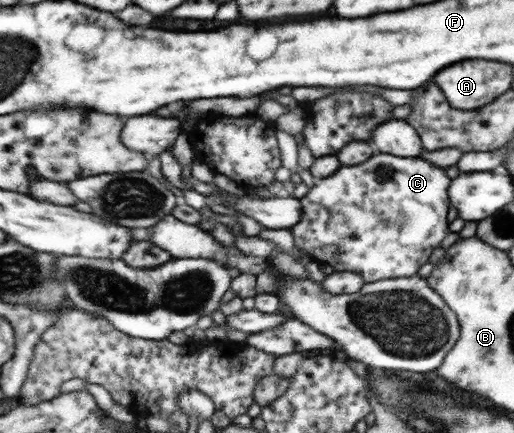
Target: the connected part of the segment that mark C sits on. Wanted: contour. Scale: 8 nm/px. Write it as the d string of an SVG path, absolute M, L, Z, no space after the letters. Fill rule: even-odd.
M390 153L375 154L359 165L342 166L331 176L316 180L313 188L299 199L302 220L293 229L287 229L292 231L294 244L299 249L319 264L331 265L334 272L355 273L367 283L413 276L423 264L427 264L431 252L441 246L449 232L449 182L445 169L420 157L397 158Z

